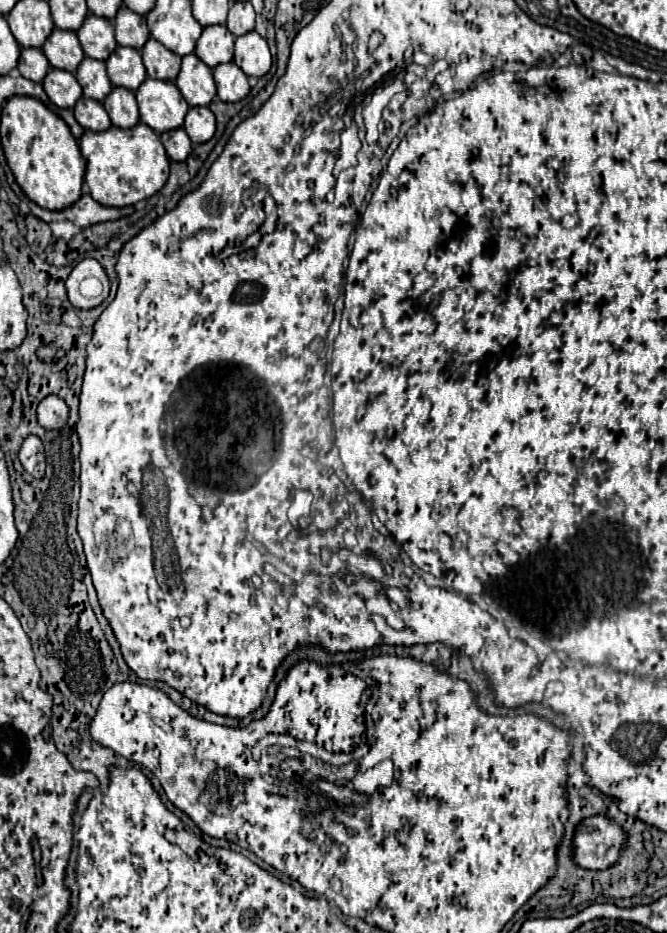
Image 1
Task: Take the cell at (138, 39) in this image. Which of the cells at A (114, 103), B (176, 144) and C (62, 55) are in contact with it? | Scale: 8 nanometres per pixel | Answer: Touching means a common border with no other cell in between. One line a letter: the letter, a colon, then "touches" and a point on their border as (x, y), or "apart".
A: apart
B: apart
C: apart

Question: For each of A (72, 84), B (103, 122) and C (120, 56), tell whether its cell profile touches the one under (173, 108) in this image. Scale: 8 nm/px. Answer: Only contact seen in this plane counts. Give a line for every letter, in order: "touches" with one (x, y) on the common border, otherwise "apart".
A: apart
B: apart
C: touches (141, 84)

